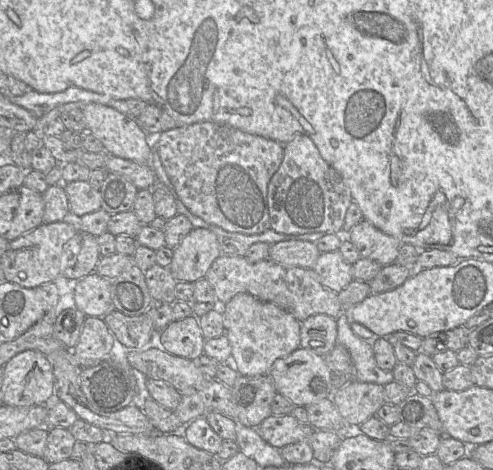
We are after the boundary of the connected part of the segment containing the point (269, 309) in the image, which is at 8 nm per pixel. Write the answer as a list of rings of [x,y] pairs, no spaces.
[[[239,293],[221,306],[224,334],[231,345],[230,362],[239,375],[268,373],[273,363],[300,347],[300,325],[297,319],[271,302]]]

